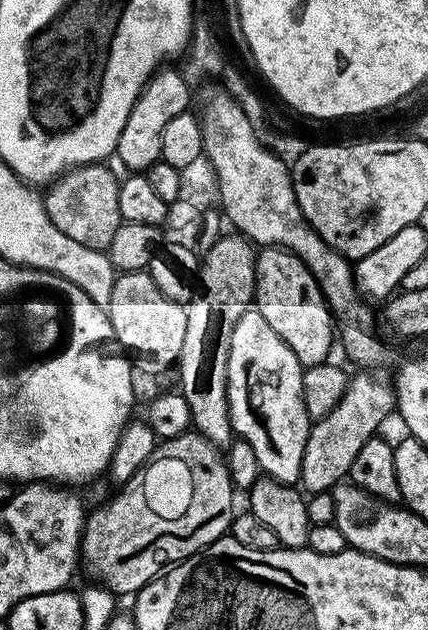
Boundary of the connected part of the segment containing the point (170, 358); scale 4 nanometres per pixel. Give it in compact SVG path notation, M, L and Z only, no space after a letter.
M147 271L117 274L106 310L115 340L129 347L126 349L138 360L139 370L141 367L144 371L164 371L179 360L182 340L186 338L188 313L185 304L170 301L170 297L163 295Z

